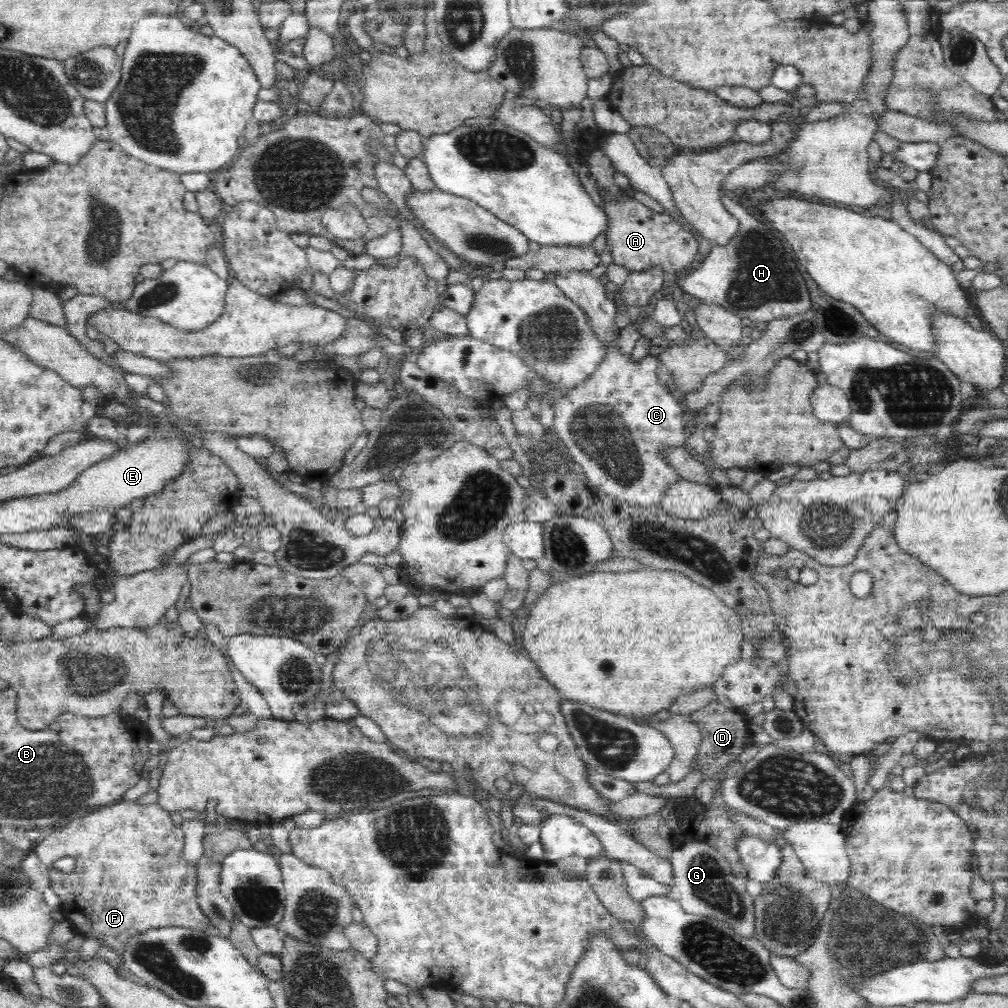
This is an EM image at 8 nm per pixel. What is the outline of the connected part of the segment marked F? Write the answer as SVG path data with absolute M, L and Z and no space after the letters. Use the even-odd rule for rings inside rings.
M121 799L75 818L58 830L54 828L52 834L33 845L32 851L50 869L51 887L61 900L59 909L64 920L68 920L86 938L102 938L104 946L122 953L131 937L146 933L146 930L178 926L216 934L196 901L197 863L190 863L182 857L184 844L183 830L174 825L170 813L158 802L140 805L137 801ZM66 856L75 860L75 869L70 873L52 865Z

